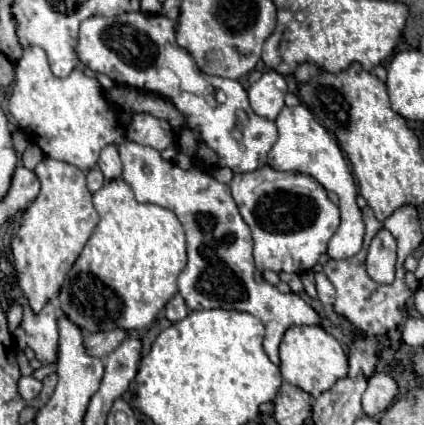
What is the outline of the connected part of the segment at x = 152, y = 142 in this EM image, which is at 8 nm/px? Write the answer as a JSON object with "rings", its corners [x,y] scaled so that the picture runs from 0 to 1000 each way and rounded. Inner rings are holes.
{"rings":[[[318,266],[314,289],[300,299],[300,327],[361,346],[370,355],[384,355],[394,346],[413,341],[408,304],[394,285],[366,285],[351,266]]]}

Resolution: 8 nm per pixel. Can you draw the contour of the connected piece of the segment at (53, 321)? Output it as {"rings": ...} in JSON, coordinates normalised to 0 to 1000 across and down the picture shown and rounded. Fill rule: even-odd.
{"rings":[[[35,671],[17,685],[21,704],[45,704],[45,713],[59,727],[50,769],[31,784],[35,802],[45,802],[45,821],[73,816],[83,826],[83,840],[111,864],[134,849],[134,727],[111,713],[97,736],[78,736],[64,718],[64,708],[50,699],[50,689],[35,680]]]}

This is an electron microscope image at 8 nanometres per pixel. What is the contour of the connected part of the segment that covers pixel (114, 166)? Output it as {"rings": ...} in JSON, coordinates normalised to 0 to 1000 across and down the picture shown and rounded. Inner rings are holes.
{"rings":[[[252,341],[252,346],[238,355],[238,369],[233,369],[233,384],[229,384],[229,388],[233,388],[233,398],[243,402],[243,412],[248,412],[252,426],[285,416],[290,388],[285,388],[276,346],[271,346],[271,341]]]}

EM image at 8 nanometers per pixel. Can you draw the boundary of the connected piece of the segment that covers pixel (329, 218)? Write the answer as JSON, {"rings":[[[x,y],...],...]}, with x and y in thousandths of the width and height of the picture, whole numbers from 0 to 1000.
{"rings":[[[625,388],[592,407],[559,407],[540,440],[573,520],[597,548],[597,605],[611,638],[719,642],[771,595],[771,572],[800,534],[800,487],[776,473],[771,449],[738,416],[658,407]]]}

